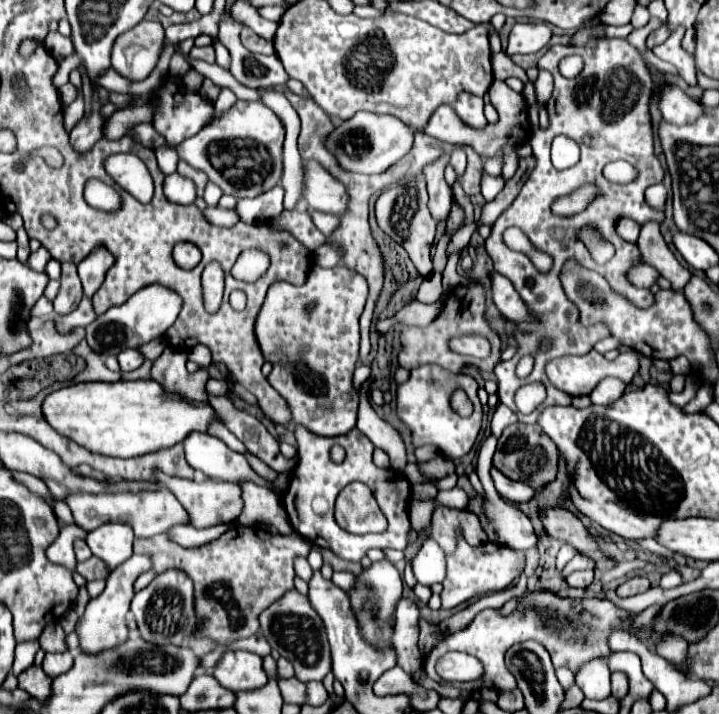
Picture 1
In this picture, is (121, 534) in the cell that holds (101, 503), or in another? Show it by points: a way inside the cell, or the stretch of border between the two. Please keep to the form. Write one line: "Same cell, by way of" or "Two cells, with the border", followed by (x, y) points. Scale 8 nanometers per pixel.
Two cells, with the border (87, 533), (100, 528), (104, 523), (122, 523), (129, 524), (133, 528), (135, 538)

